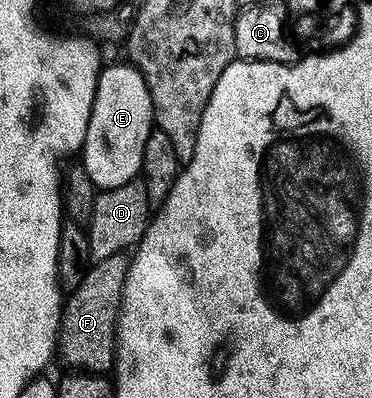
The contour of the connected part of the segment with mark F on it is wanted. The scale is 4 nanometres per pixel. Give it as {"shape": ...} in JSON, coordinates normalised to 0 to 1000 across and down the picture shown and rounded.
{"shape":[[[339,636],[290,641],[290,651],[250,658],[234,676],[226,701],[194,729],[185,729],[167,769],[167,799],[156,814],[153,894],[199,932],[285,942],[306,922],[306,872],[317,852],[317,784],[328,769],[333,711],[349,678],[349,646]]]}

